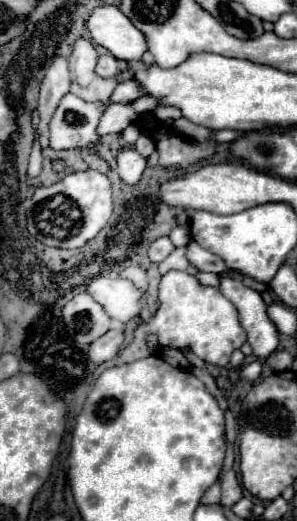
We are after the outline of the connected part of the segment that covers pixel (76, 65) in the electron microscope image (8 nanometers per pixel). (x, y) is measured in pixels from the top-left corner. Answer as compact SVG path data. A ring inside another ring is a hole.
M79 37L73 43L73 53L69 55L69 71L71 71L71 93L81 97L83 101L107 101L113 93L113 89L121 83L127 81L129 75L121 73L121 77L113 77L113 81L101 81L93 73L97 63L97 49L95 45Z

